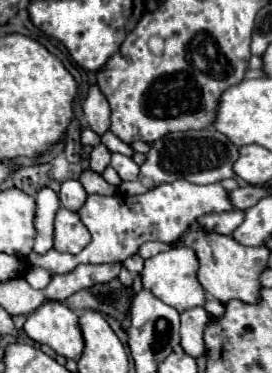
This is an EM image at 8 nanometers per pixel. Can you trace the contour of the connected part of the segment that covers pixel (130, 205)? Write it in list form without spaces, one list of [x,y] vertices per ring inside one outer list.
[[[185,179],[153,187],[143,195],[89,195],[79,215],[83,225],[91,231],[91,243],[77,255],[49,251],[45,255],[31,253],[27,259],[31,265],[41,265],[51,273],[69,273],[79,263],[123,263],[127,257],[135,255],[145,241],[173,243],[181,239],[191,223],[195,223],[205,213],[223,213],[233,211],[235,207],[229,201],[229,193],[219,185],[195,185]]]

